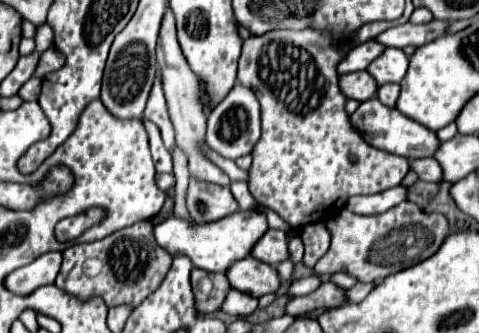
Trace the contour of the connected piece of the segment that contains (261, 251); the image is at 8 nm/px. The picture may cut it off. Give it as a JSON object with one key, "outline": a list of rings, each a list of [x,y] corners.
{"outline":[[[269,229],[261,239],[259,243],[253,245],[251,249],[251,255],[263,263],[269,263],[269,265],[277,265],[279,261],[285,261],[287,259],[287,237],[285,237],[285,231],[277,231],[277,229]]]}

